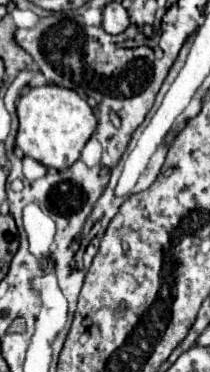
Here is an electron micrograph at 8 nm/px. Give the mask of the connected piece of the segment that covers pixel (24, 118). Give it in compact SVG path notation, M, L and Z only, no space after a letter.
M42 85L28 89L20 97L16 111L20 119L16 145L24 151L24 155L54 169L70 167L80 157L82 147L96 129L96 117L88 101L74 89L60 85Z

